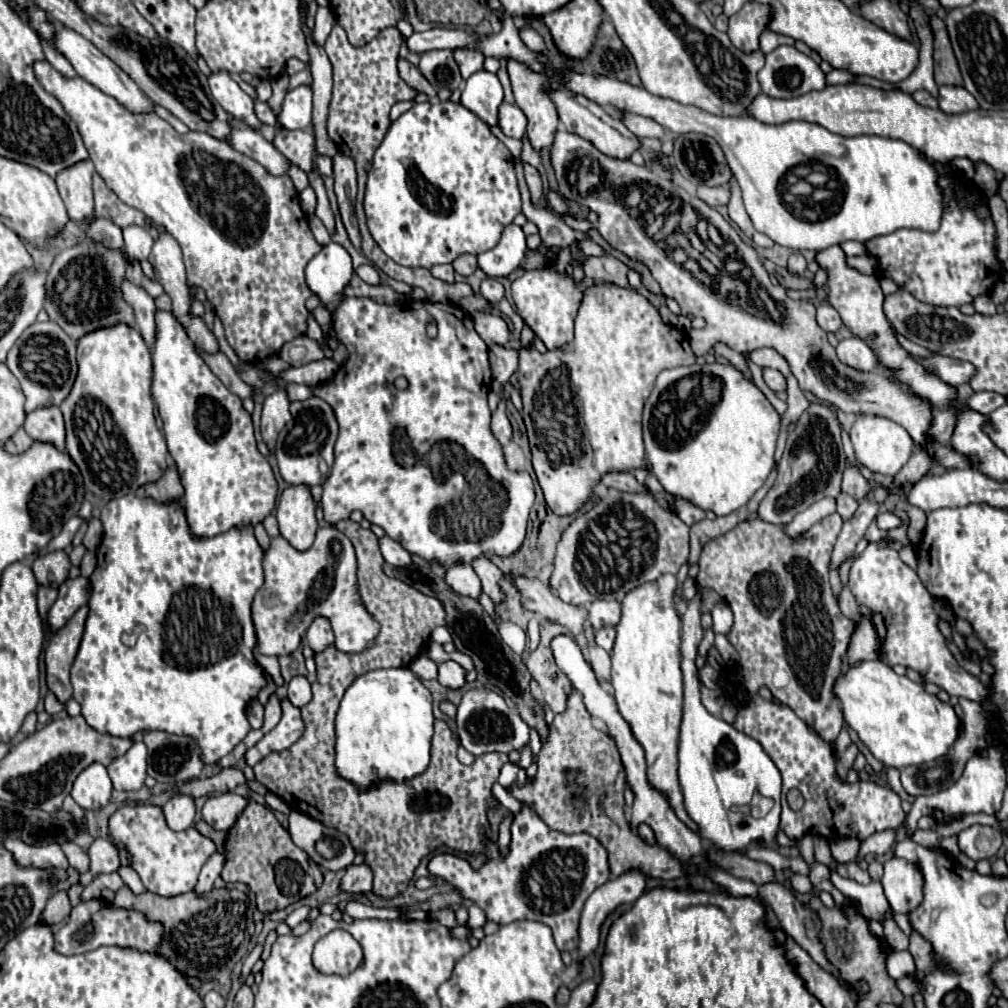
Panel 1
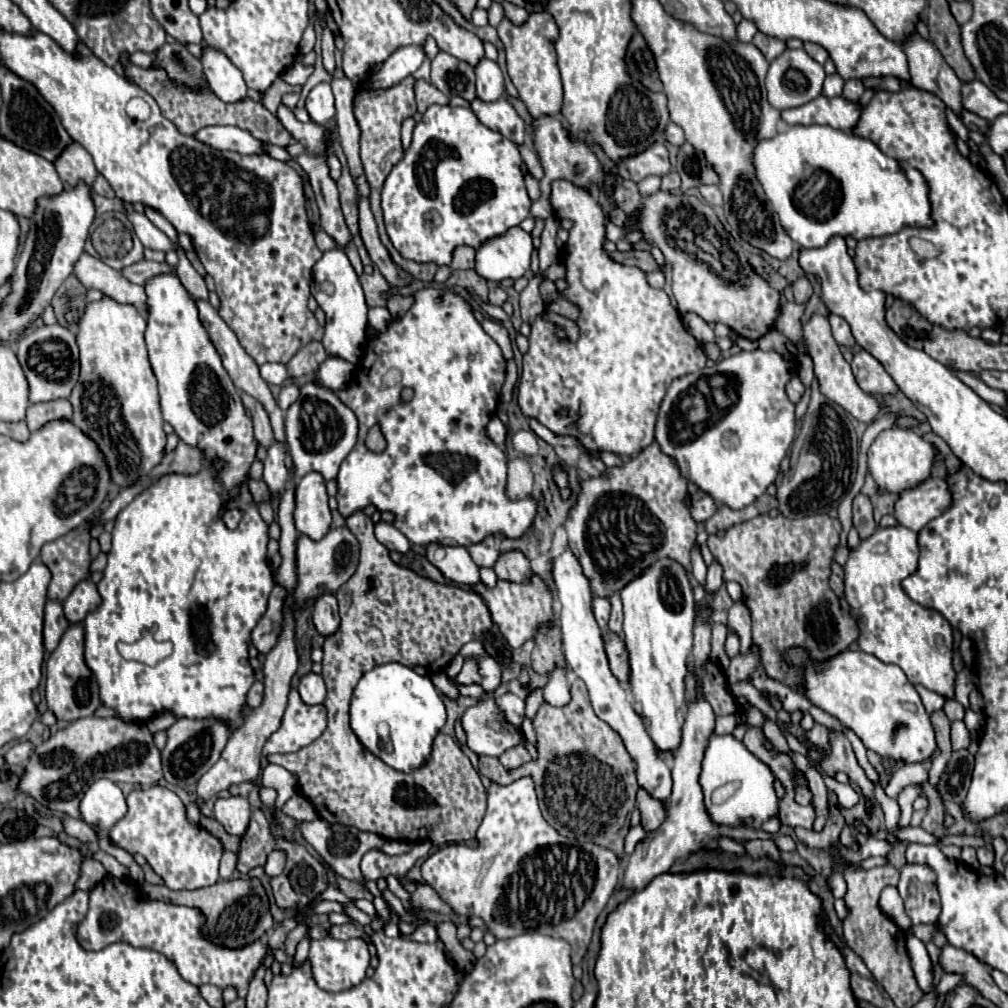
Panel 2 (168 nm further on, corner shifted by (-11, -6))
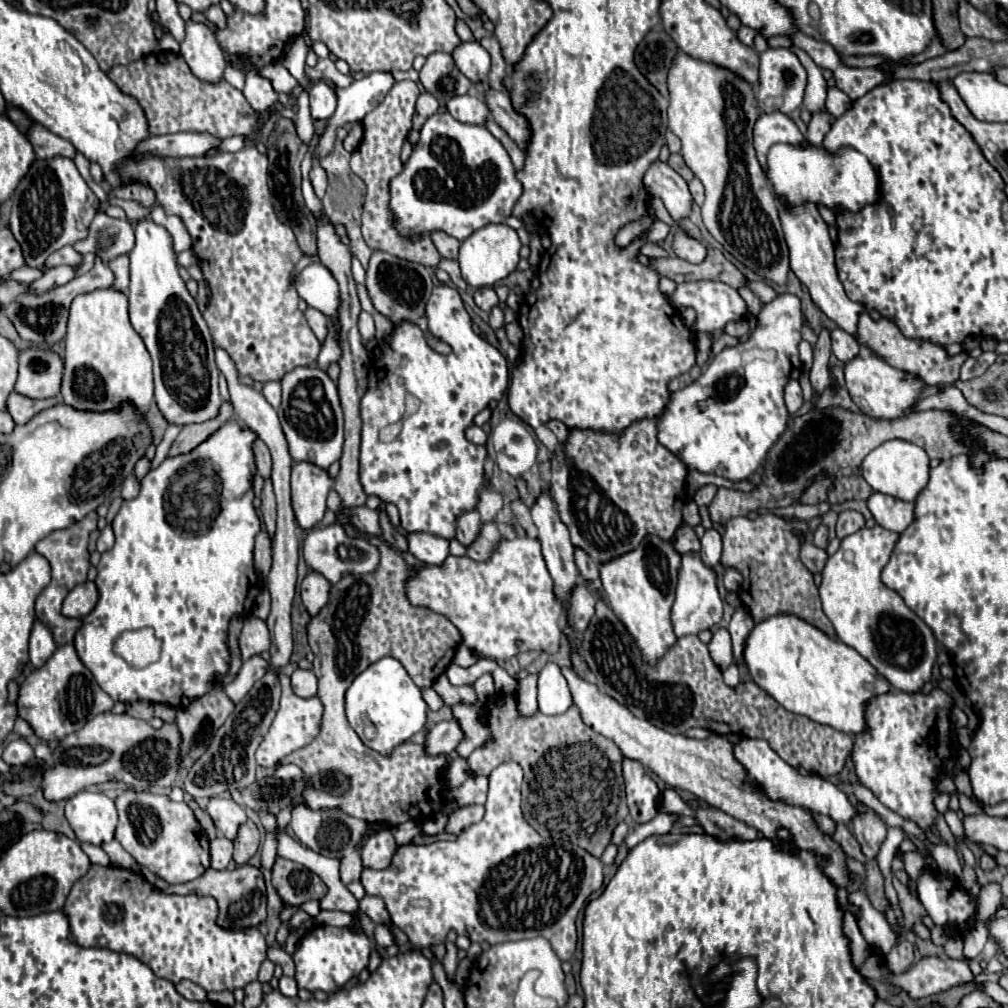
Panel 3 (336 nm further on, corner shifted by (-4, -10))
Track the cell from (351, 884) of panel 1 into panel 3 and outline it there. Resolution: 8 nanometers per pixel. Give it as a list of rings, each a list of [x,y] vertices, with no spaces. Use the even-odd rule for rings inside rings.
[[[389,829],[373,833],[367,843],[361,849],[361,859],[365,867],[373,869],[385,869],[391,863],[391,857],[395,853],[395,837]]]

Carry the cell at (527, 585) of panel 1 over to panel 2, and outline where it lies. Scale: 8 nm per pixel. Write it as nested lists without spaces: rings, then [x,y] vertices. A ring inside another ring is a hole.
[[[520,551],[500,555],[494,565],[494,571],[498,579],[504,581],[530,581],[530,577],[534,575],[530,561]]]

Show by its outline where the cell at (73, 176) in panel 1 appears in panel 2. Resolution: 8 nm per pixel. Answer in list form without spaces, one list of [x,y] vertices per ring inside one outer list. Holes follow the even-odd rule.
[[[72,143],[58,157],[54,167],[56,167],[56,171],[58,171],[58,175],[60,175],[60,179],[62,179],[62,183],[66,187],[74,187],[78,183],[86,183],[90,187],[90,191],[94,191],[92,185],[94,185],[94,177],[98,177],[98,171],[96,171],[96,167],[92,163],[90,153],[82,145]]]

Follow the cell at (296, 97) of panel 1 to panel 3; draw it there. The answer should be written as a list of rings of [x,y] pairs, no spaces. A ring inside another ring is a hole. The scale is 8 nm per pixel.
[[[317,81],[313,85],[313,89],[309,91],[309,99],[311,99],[311,115],[313,115],[313,119],[329,119],[331,113],[335,111],[337,95],[323,81]]]

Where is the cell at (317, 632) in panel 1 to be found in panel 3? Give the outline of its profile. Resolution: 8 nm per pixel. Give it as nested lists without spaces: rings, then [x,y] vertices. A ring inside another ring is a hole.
[[[315,571],[307,573],[307,577],[301,583],[301,597],[309,615],[317,615],[321,611],[321,607],[329,599],[329,589],[331,589],[331,583],[321,573],[315,573]]]

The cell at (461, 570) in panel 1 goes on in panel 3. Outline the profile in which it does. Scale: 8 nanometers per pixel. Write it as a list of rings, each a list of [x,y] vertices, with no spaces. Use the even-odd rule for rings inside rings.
[[[407,533],[409,551],[429,565],[441,565],[449,555],[449,541],[443,537],[431,537],[431,533]]]

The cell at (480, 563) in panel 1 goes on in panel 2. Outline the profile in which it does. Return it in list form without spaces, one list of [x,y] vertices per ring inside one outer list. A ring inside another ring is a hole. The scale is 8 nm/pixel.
[[[488,537],[478,545],[470,545],[468,553],[478,567],[490,567],[492,569],[494,561],[498,561],[498,551],[494,549],[494,537]]]

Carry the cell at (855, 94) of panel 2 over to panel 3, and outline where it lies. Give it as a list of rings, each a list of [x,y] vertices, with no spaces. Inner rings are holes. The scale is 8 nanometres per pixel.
[[[837,87],[829,89],[825,109],[827,109],[827,111],[833,115],[833,117],[843,115],[843,113],[845,113],[849,107],[851,107],[851,99],[849,99],[849,97],[847,97],[843,91],[839,91]]]

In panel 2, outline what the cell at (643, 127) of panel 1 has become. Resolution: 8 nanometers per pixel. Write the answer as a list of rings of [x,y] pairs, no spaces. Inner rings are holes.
[[[672,121],[668,123],[664,137],[666,137],[666,141],[668,141],[668,143],[672,143],[672,145],[678,145],[678,147],[684,143],[684,133],[682,133],[682,129],[680,129],[678,125],[674,125]]]

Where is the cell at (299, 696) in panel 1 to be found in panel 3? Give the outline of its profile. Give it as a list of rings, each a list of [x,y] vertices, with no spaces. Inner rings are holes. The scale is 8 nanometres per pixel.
[[[295,669],[295,673],[291,675],[291,685],[299,697],[317,695],[317,677],[309,669]]]

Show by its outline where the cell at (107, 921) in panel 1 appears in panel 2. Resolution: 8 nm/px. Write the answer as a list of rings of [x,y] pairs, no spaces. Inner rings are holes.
[[[104,877],[90,891],[90,909],[86,917],[80,921],[76,937],[82,949],[100,951],[112,943],[128,943],[132,947],[146,947],[166,955],[180,971],[180,975],[192,985],[200,987],[212,983],[220,989],[236,987],[238,995],[244,999],[248,991],[248,981],[252,973],[258,969],[266,947],[262,941],[256,941],[244,949],[224,949],[208,943],[200,935],[200,927],[204,917],[198,909],[172,905],[164,901],[146,901],[140,897],[138,887],[132,879],[116,879]]]

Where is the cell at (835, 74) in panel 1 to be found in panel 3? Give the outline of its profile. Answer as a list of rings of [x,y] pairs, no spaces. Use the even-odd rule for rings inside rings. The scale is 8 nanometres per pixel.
[[[791,45],[789,49],[799,57],[799,61],[803,63],[803,67],[807,71],[807,87],[805,87],[803,107],[811,109],[811,113],[817,113],[825,107],[825,97],[827,97],[827,81],[823,79],[821,67],[817,67],[803,49],[799,49],[795,45]]]

